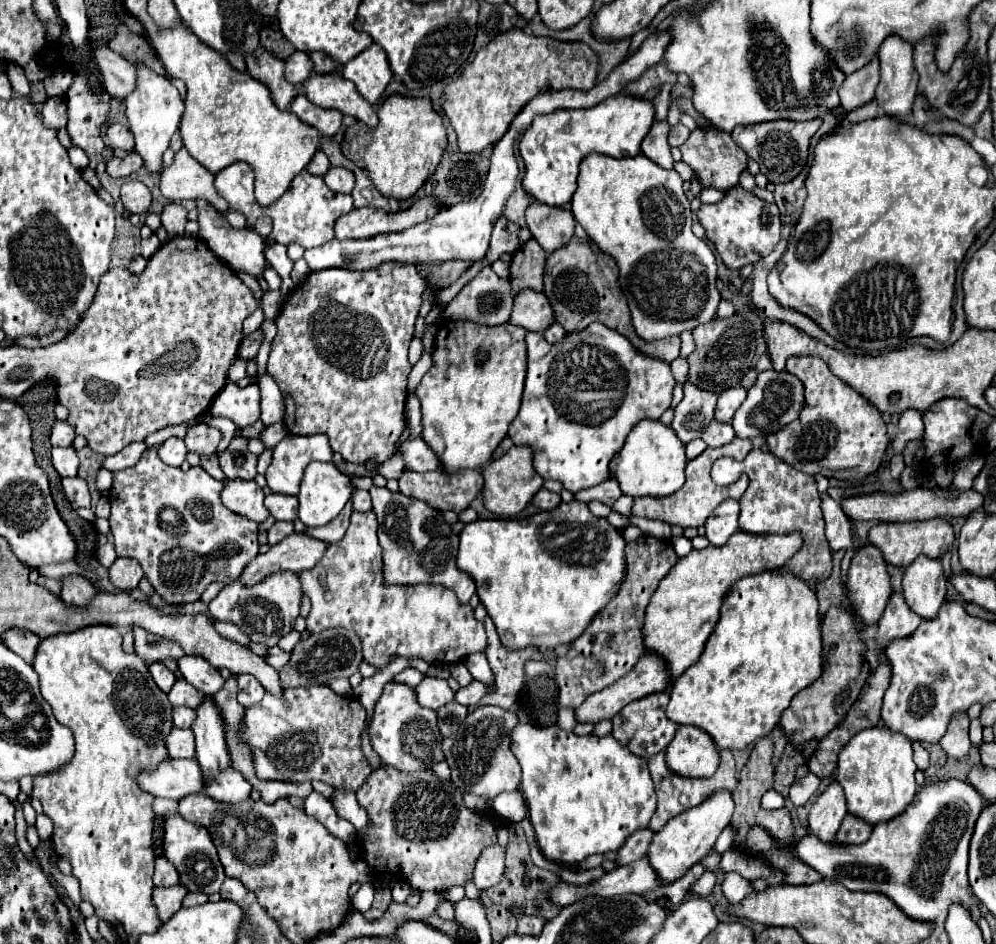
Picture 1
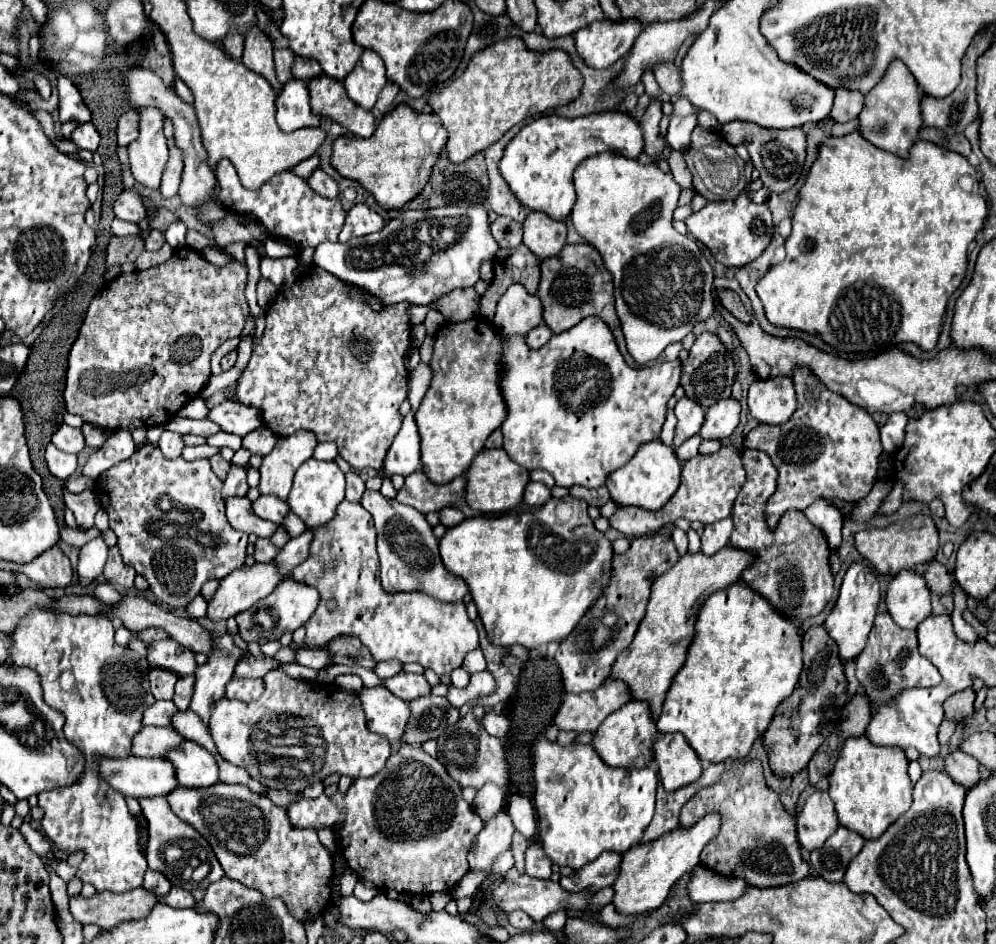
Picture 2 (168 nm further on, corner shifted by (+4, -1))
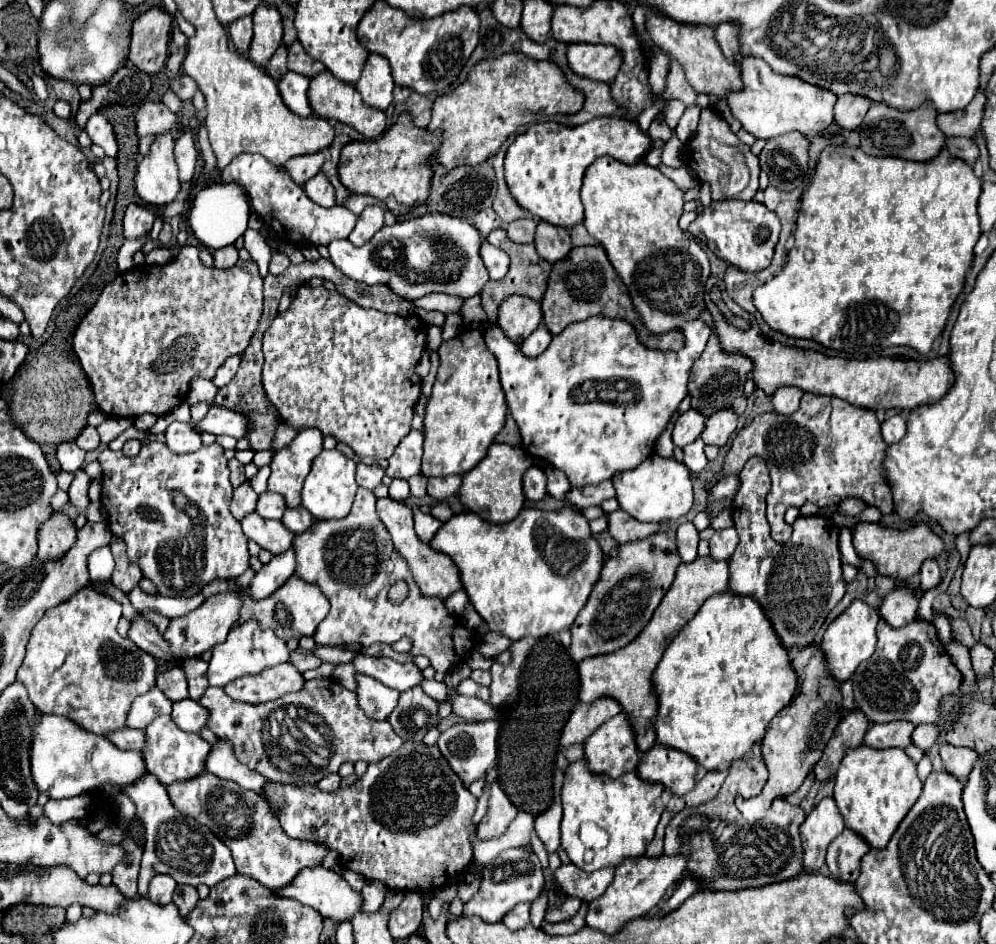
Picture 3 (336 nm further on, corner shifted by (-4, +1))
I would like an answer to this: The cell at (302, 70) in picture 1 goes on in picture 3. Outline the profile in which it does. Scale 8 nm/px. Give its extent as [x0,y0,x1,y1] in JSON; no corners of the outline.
[268,46,288,80]

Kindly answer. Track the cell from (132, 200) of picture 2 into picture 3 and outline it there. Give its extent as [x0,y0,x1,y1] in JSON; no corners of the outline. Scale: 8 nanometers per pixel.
[124,204,154,238]

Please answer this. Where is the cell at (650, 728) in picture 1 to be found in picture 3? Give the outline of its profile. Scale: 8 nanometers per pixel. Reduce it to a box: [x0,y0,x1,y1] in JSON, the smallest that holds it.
[584,714,642,776]

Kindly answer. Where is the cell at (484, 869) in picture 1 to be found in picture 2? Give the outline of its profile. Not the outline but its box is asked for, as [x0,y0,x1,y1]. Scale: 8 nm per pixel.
[468,808,514,872]

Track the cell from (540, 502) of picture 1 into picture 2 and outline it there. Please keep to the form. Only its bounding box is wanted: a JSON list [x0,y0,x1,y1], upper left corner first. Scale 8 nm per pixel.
[524,482,550,508]

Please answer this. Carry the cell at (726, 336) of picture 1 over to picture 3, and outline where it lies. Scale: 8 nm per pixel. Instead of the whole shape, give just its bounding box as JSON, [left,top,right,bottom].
[688,334,752,418]

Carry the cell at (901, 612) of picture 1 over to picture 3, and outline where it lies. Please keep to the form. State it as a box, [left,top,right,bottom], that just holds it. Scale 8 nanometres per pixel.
[854,620,962,724]

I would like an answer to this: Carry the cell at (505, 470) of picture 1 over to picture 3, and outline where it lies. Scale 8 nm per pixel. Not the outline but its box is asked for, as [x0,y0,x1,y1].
[458,444,532,524]

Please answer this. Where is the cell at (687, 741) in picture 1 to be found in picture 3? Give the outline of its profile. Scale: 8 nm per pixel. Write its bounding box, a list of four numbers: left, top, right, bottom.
[636,744,698,796]

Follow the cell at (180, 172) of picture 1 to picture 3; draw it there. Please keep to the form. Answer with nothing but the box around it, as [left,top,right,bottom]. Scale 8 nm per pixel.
[176,132,198,182]

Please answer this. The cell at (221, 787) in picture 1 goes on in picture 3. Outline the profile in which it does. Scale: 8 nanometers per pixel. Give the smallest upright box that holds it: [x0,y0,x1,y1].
[142,716,210,784]

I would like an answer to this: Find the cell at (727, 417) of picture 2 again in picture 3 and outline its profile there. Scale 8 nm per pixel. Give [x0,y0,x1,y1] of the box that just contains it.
[700,408,738,446]

